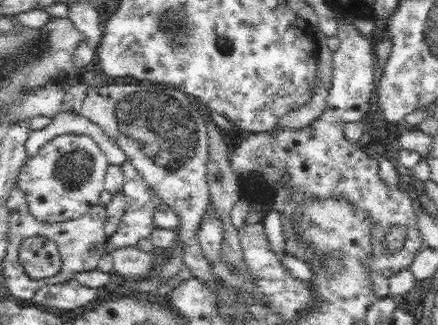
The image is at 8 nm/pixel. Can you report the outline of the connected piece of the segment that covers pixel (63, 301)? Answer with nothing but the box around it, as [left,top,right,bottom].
[31,278,101,309]

